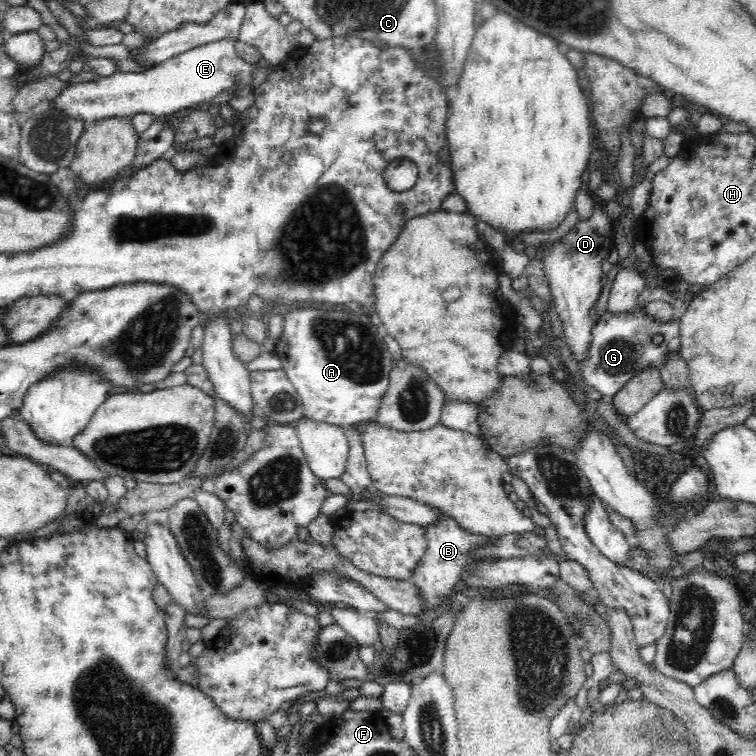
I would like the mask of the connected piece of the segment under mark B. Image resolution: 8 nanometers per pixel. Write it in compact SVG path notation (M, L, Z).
M442 516L442 520L434 526L428 526L426 530L426 539L428 539L428 548L423 558L417 564L416 569L412 570L411 582L420 593L422 599L422 614L426 612L438 612L446 609L444 597L449 597L456 589L456 582L460 576L460 570L474 563L469 555L481 545L494 543L497 538L486 538L482 535L474 535L465 532L450 516Z

